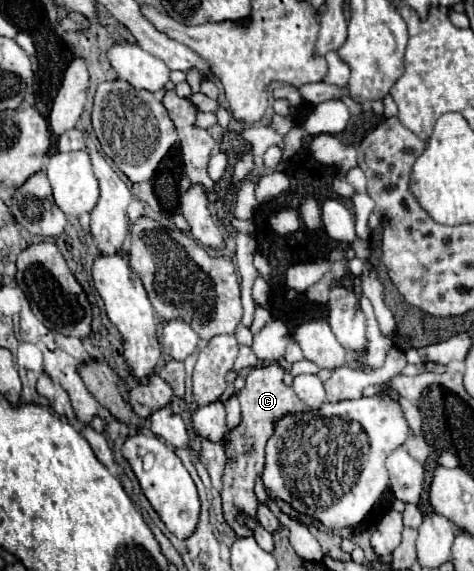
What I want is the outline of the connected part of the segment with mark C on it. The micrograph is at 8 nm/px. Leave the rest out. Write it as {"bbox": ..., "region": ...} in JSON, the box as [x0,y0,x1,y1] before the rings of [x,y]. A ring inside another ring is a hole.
{"bbox":[221,364,305,536],"region":[[[279,364],[259,366],[259,368],[251,370],[251,374],[247,376],[245,388],[241,392],[237,392],[239,402],[241,402],[241,410],[243,410],[243,422],[239,428],[231,430],[229,444],[225,444],[227,466],[225,466],[223,490],[221,490],[225,520],[235,530],[237,536],[251,536],[253,534],[249,528],[235,522],[235,514],[245,512],[249,516],[255,516],[255,512],[257,512],[257,498],[253,492],[253,484],[255,484],[257,474],[263,470],[265,444],[273,436],[275,424],[289,414],[295,416],[295,414],[301,414],[305,410],[301,400],[297,400],[293,388],[283,384],[283,374],[285,374],[285,370]]]}

